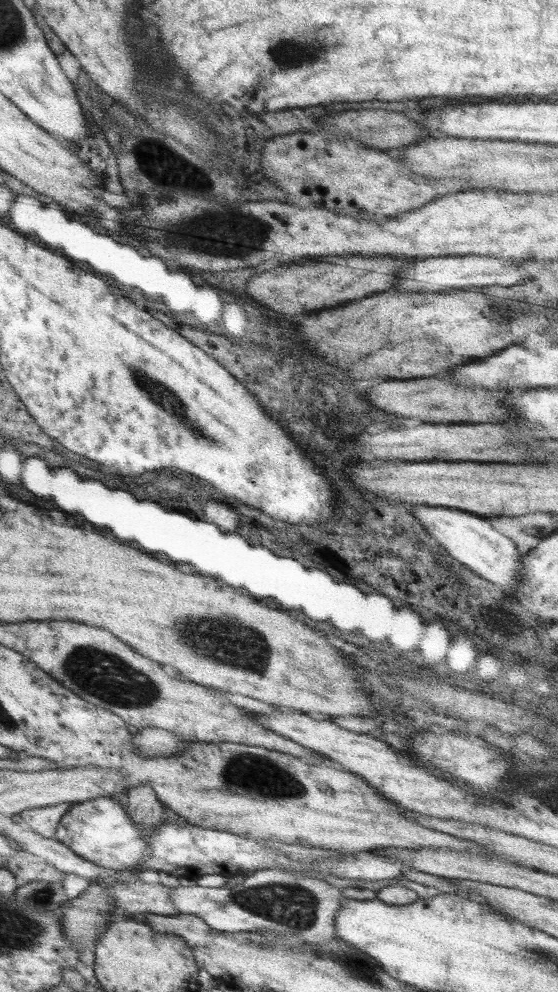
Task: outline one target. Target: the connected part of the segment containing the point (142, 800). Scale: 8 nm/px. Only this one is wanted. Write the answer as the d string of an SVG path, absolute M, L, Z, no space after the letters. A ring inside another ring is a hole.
M150 783L130 786L124 794L124 800L127 803L127 812L138 825L139 832L144 835L153 833L154 829L160 825L164 808L154 789L150 787Z

